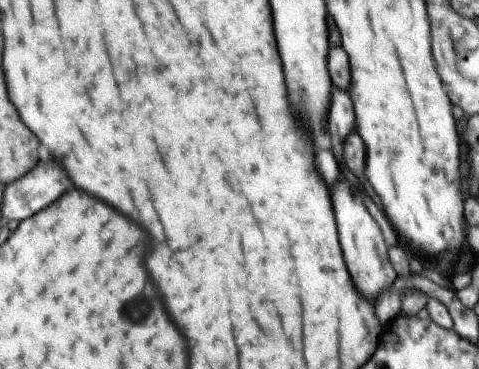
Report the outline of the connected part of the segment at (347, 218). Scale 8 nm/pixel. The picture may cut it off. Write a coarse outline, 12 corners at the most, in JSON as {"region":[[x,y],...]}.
{"region":[[353,182],[331,196],[345,264],[361,296],[395,280],[377,222]]}

